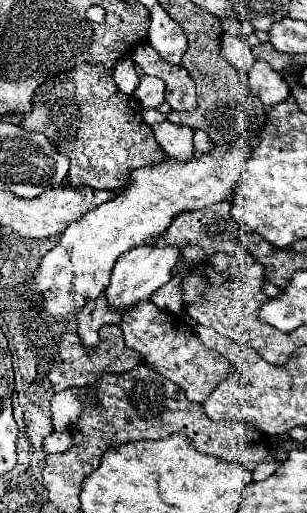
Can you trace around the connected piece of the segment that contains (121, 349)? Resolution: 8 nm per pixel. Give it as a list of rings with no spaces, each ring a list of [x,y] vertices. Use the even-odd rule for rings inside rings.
[[[108,324],[102,326],[99,330],[100,342],[92,352],[86,352],[86,348],[82,348],[80,338],[76,332],[70,332],[64,336],[62,344],[60,344],[60,354],[56,358],[56,362],[50,362],[50,372],[48,378],[50,382],[54,382],[54,390],[62,392],[70,386],[90,386],[94,384],[102,374],[122,374],[122,372],[130,372],[136,364],[142,362],[142,358],[132,352],[130,348],[124,346],[124,338],[122,338],[122,330],[120,326]]]

